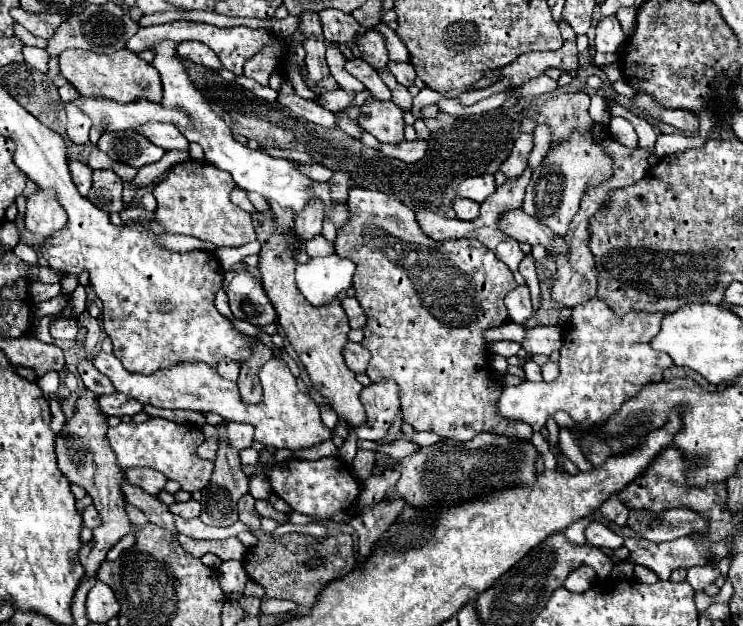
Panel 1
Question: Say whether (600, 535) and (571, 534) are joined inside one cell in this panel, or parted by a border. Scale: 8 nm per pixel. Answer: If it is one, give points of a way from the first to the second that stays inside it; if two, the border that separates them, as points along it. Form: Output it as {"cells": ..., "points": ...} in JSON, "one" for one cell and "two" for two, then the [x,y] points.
{"cells":"two","points":[[586,544],[586,536],[584,535],[584,531],[586,530],[588,523],[590,523],[592,519]]}

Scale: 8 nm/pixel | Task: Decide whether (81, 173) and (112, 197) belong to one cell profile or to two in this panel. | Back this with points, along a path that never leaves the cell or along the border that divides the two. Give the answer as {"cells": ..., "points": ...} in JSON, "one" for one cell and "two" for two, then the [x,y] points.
{"cells":"two","points":[[87,197],[88,191],[90,191],[90,189],[92,188],[93,170]]}

